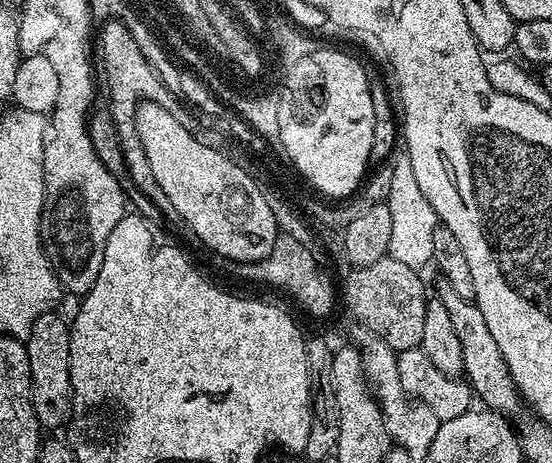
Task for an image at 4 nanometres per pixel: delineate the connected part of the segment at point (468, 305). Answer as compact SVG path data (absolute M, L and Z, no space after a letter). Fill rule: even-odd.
M443 285L440 288L440 291L437 291L437 298L448 310L453 329L461 341L463 372L466 382L471 384L474 398L478 402L480 399L483 402L480 404L488 411L511 413L515 406L520 406L521 396L509 373L509 365L505 365L505 356L501 354L497 340L494 339L493 333L489 333L489 325L485 321L485 316L472 300L461 297L449 286Z

